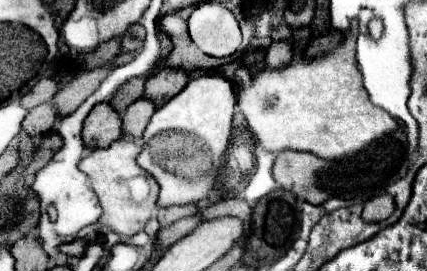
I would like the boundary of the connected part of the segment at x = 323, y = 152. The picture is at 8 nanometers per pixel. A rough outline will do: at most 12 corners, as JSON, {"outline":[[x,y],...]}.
{"outline":[[357,22],[319,60],[237,92],[257,146],[325,160],[397,130],[369,100]]}

